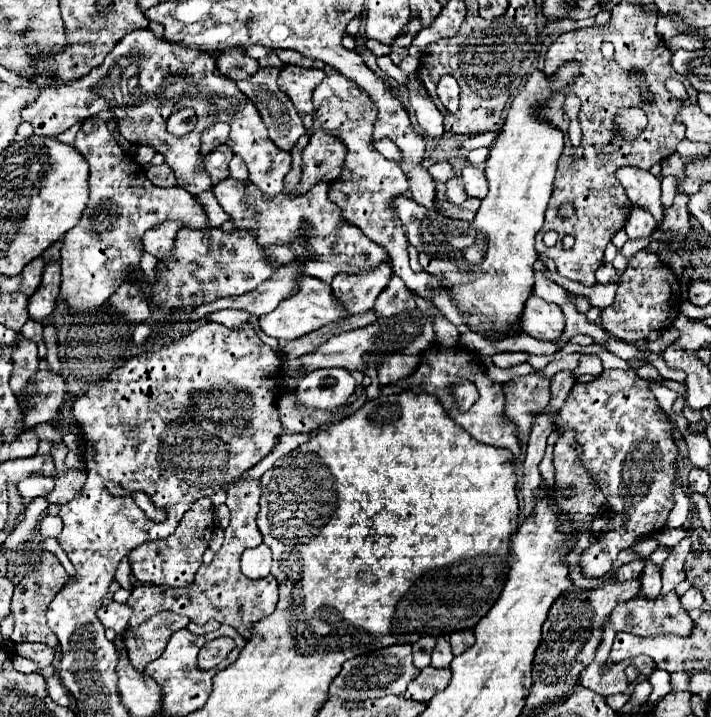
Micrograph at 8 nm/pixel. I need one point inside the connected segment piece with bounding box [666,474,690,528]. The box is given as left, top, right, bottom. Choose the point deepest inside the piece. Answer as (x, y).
(678, 514)

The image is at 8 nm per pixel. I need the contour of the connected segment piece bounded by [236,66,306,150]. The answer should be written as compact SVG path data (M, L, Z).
M258 68L250 78L246 80L236 80L236 86L256 104L268 132L270 132L270 138L272 142L276 142L278 148L282 150L290 150L294 144L296 144L296 138L300 138L300 134L304 134L304 126L300 122L300 116L296 114L296 108L292 106L292 100L288 100L288 96L284 92L280 92L278 84L276 84L276 78L278 78L278 68Z

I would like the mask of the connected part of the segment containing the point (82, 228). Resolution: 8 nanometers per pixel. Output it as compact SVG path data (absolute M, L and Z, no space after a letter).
M86 120L76 134L74 148L90 164L90 198L80 222L64 234L64 246L60 250L60 294L70 314L86 314L106 302L106 298L138 270L144 254L142 236L146 230L168 220L182 222L182 226L190 230L208 232L212 228L208 226L206 210L190 192L184 188L160 188L148 182L144 168L118 146L104 120Z

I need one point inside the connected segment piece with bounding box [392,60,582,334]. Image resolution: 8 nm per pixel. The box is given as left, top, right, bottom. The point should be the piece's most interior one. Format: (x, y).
(487, 263)

